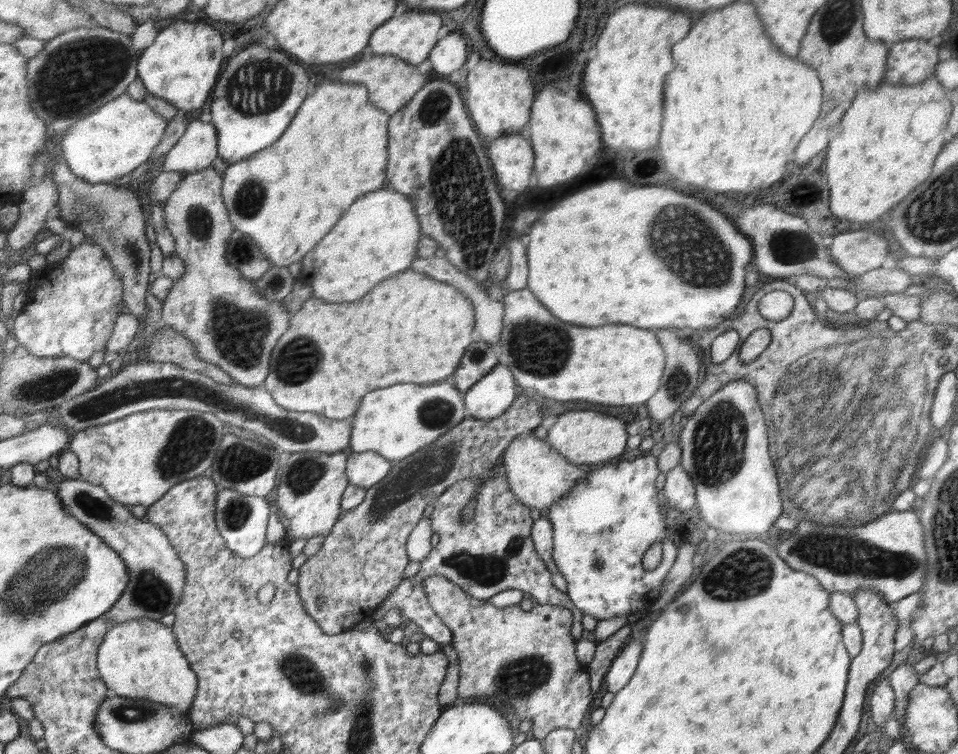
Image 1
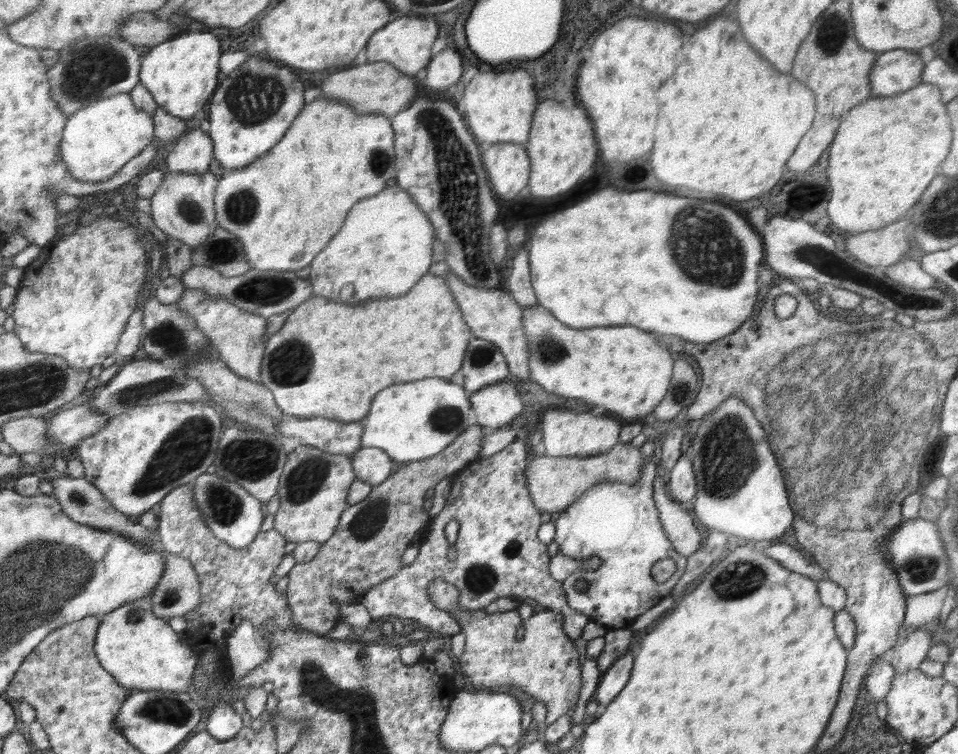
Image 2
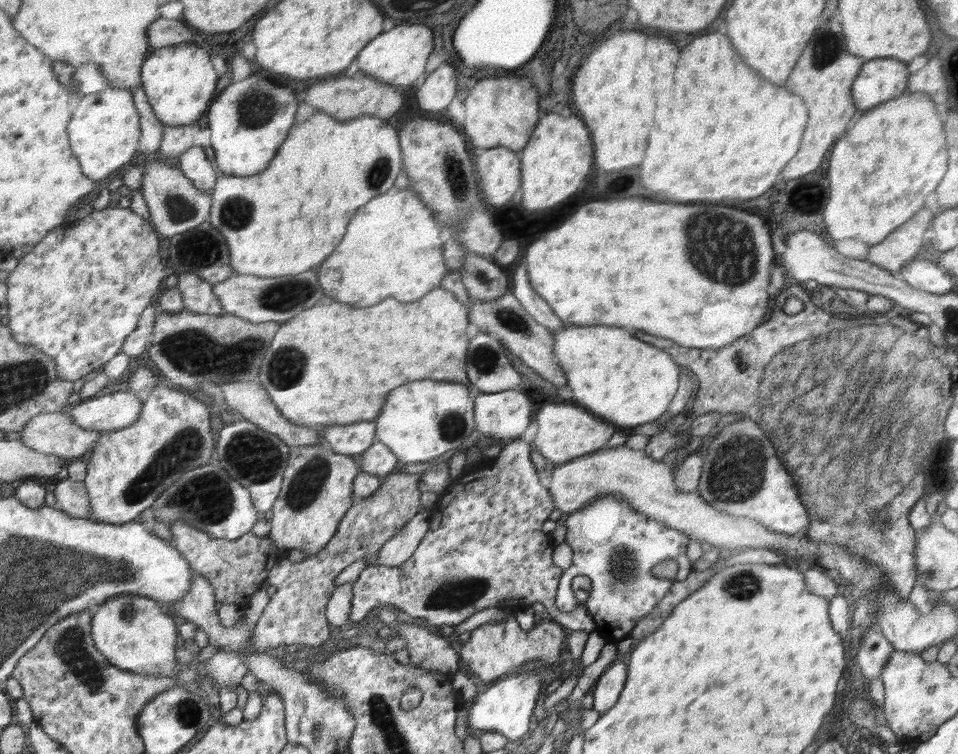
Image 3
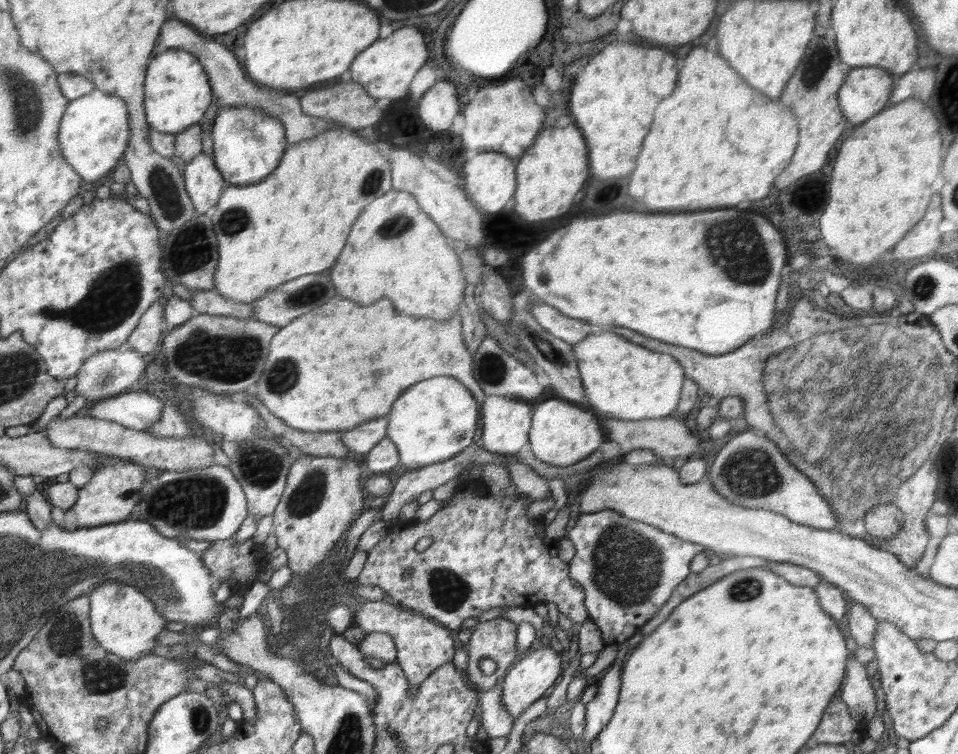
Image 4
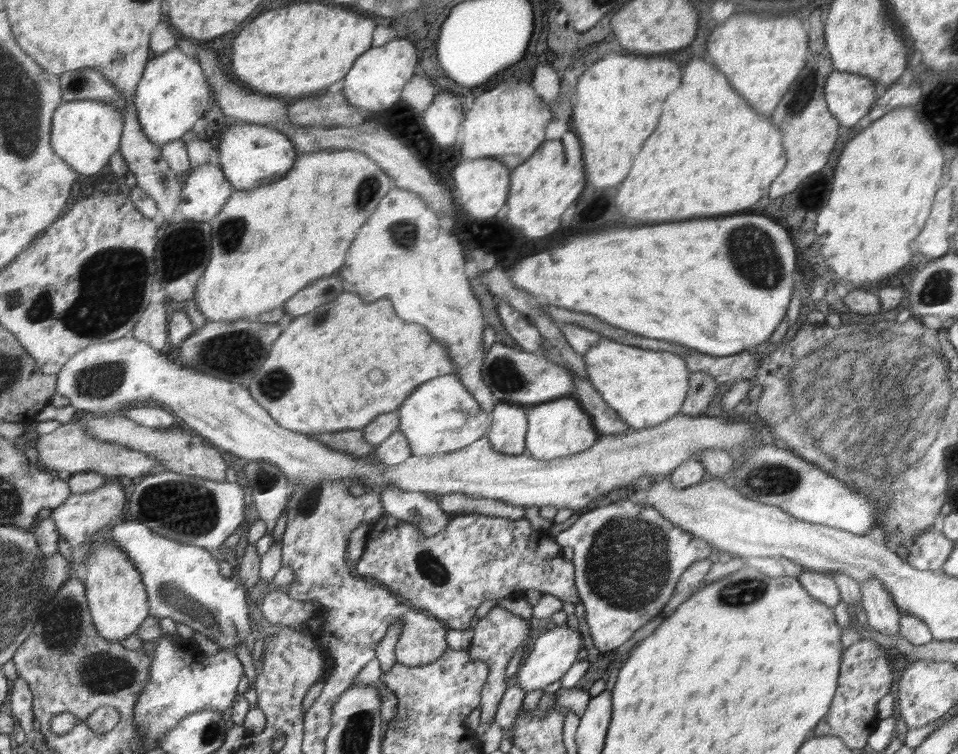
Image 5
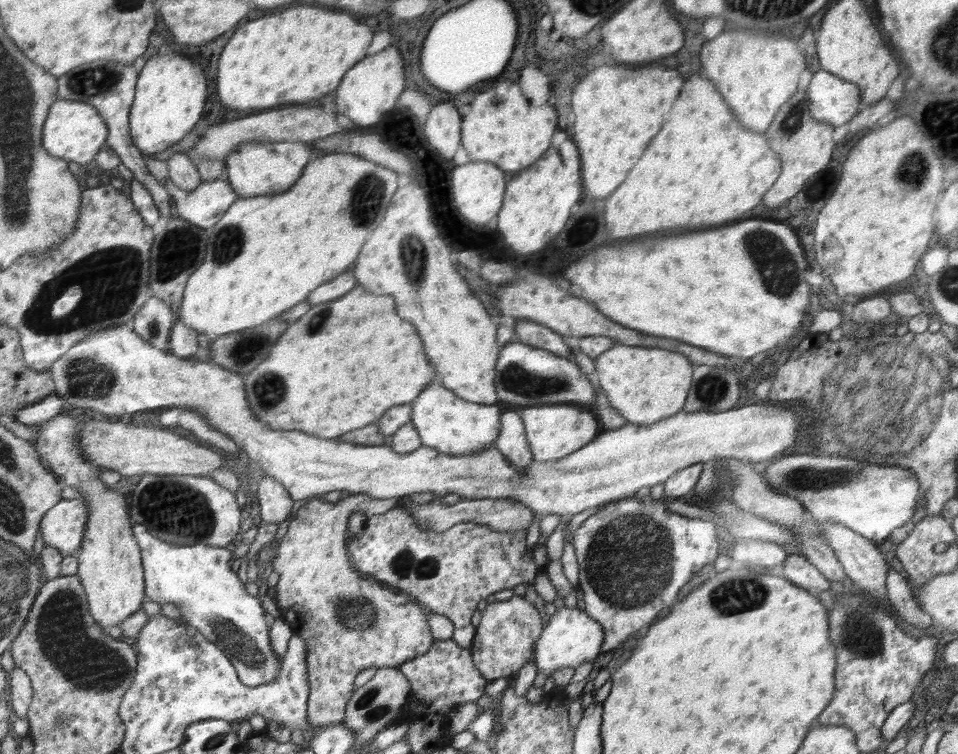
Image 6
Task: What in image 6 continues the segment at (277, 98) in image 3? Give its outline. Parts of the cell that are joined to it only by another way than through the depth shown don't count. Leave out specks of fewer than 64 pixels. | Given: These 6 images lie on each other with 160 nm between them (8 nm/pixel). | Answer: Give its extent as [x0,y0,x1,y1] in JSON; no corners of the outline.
[224,141,312,197]

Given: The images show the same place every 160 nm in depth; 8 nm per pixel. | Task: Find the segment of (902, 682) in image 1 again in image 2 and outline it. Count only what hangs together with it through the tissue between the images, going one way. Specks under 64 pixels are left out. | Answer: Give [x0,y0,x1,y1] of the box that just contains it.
[883,630,932,672]

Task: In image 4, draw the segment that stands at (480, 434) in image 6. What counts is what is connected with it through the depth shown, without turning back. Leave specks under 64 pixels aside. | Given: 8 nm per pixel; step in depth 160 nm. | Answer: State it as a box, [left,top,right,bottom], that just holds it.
[386,376,478,470]

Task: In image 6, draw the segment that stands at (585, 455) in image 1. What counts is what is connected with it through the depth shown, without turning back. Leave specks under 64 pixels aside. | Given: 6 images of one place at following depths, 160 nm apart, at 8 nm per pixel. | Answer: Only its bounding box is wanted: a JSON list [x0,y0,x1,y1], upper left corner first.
[520,406,598,461]

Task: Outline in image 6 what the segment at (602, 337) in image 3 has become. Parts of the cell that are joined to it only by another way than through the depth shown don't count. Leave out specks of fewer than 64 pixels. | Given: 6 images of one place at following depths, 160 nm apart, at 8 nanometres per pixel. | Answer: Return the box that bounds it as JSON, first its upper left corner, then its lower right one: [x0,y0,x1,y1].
[594,345,694,425]

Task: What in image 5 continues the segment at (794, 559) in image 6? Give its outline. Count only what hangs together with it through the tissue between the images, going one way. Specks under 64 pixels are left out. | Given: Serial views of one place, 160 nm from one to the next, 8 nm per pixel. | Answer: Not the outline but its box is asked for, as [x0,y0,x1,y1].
[797,569,841,609]

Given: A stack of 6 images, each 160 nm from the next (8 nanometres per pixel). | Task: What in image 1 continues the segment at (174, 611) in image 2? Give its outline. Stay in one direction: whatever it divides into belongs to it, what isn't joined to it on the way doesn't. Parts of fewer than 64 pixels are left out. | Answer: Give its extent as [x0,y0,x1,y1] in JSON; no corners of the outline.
[56,477,186,625]

